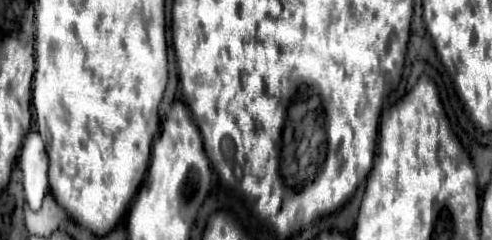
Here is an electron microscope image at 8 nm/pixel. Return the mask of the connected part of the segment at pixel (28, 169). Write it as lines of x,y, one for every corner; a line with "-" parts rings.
36,131
28,133
20,151
18,165
22,169
26,203
30,205
32,211
38,211
42,207
42,199
48,193
48,155

